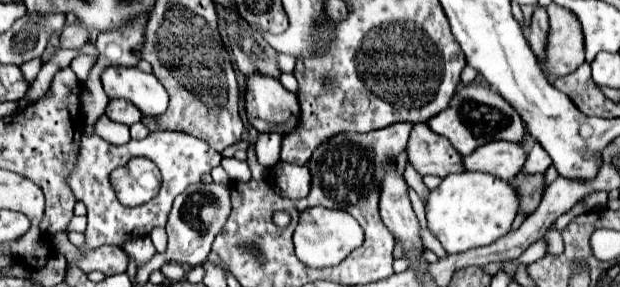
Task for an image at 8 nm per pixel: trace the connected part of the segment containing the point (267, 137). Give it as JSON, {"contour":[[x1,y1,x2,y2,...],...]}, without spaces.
{"contour":[[259,133,259,139,255,143,257,159,263,167,271,167,279,161,279,151,281,151,281,135,275,133]]}

